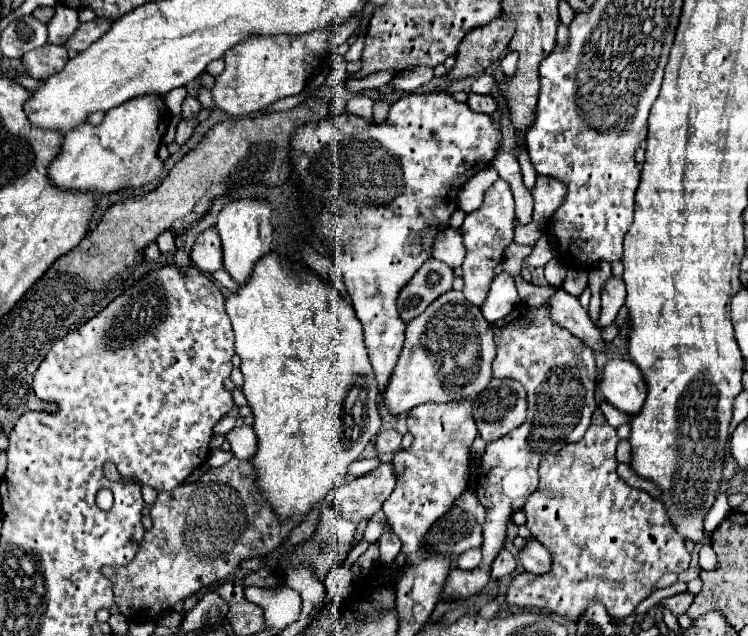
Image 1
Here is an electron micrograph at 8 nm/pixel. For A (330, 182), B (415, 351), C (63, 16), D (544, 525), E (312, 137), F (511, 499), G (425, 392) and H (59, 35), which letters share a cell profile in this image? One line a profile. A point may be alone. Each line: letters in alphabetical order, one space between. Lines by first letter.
A E
B G
C H
D
F

